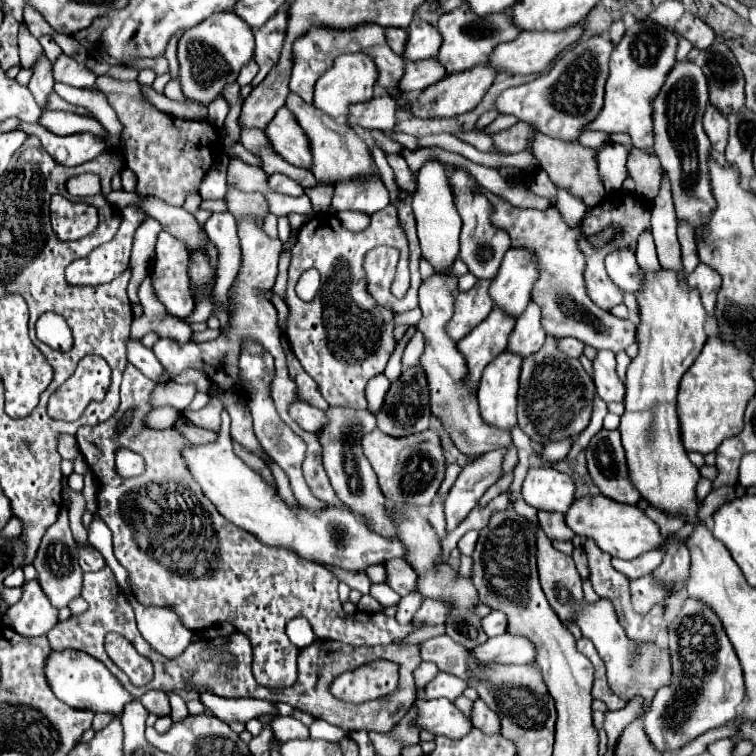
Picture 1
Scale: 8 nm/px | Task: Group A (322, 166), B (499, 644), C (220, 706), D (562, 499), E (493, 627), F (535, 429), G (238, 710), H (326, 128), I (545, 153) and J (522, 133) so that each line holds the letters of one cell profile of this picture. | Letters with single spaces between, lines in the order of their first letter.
A H
B
C G
D
E
F
I
J

